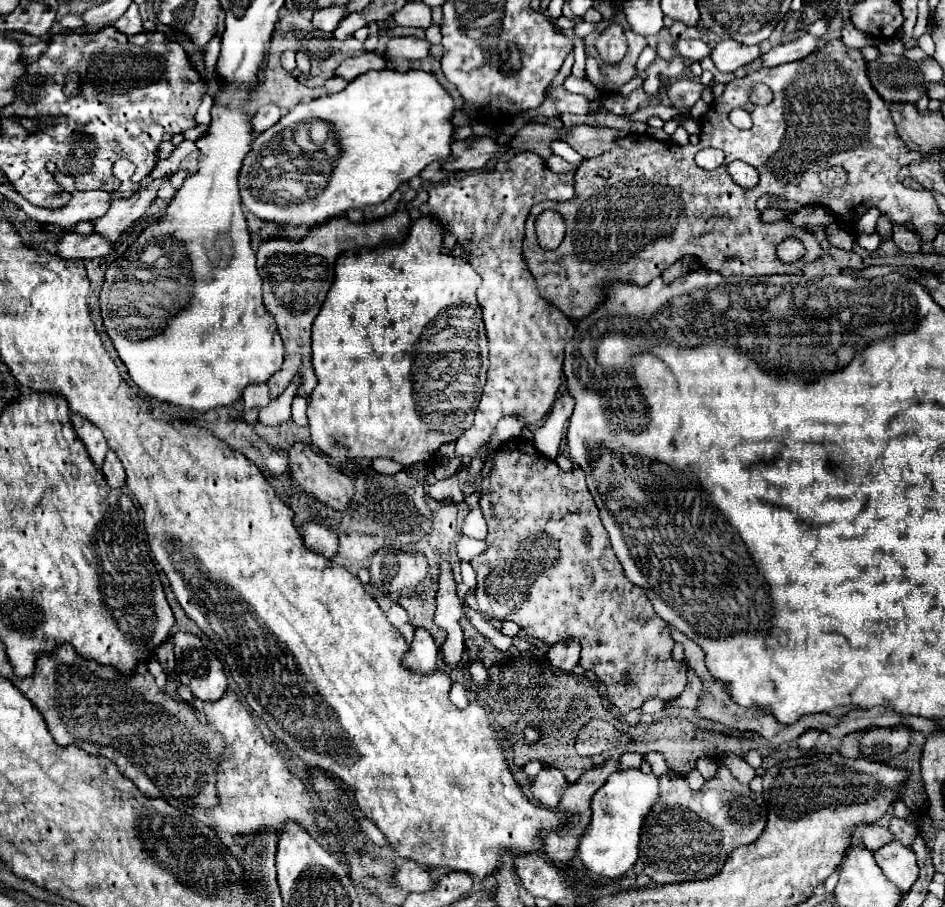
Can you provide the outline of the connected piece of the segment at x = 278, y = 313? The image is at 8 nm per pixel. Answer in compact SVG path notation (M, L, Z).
M397 210L393 216L387 216L369 224L353 224L347 218L333 218L321 226L309 230L309 236L303 240L287 240L273 238L261 242L257 250L257 270L263 278L263 302L269 314L275 318L279 326L279 334L285 344L285 362L283 368L271 376L269 390L271 398L283 394L283 390L293 380L295 372L301 372L303 384L299 388L299 396L309 398L317 378L311 366L311 324L321 310L321 304L333 284L335 276L335 260L349 248L377 248L383 244L401 244L409 234L411 218L405 210Z

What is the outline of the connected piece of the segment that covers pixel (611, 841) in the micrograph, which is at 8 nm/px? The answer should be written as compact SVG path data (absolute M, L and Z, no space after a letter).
M627 770L627 772L613 772L607 782L595 792L593 800L591 800L591 822L587 826L587 830L579 836L579 858L581 864L587 872L603 876L603 878L619 878L623 876L627 870L633 868L633 864L639 858L639 834L641 834L641 826L645 816L649 814L651 806L657 800L657 792L659 792L659 782L653 774L643 774L641 770Z

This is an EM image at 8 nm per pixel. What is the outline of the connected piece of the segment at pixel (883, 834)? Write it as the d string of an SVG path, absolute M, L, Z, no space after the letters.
M871 824L871 826L865 826L861 832L859 832L859 842L861 846L865 846L869 852L875 852L877 848L885 846L887 842L891 842L893 836L889 832L889 828L881 828L877 824Z

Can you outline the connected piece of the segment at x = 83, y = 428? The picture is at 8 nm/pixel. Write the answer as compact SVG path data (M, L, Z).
M79 414L71 416L71 424L75 428L75 434L79 436L79 440L85 444L85 448L89 450L87 454L91 456L95 466L101 466L107 454L107 442L103 432L99 432L99 428L95 428L95 424L89 424L89 420L85 420Z

